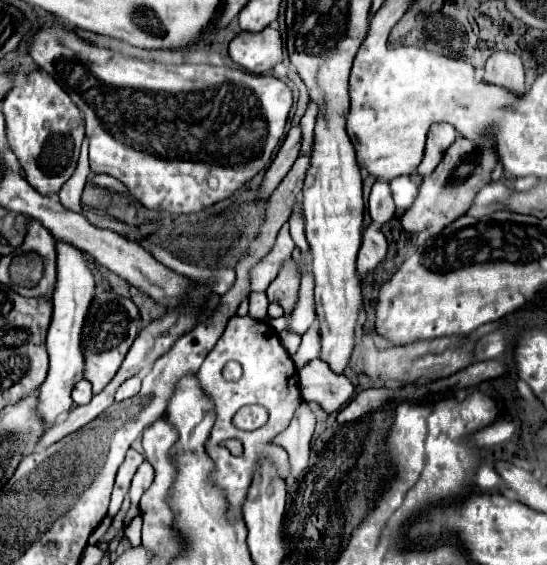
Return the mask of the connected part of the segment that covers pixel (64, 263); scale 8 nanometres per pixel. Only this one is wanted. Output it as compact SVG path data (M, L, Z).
M57 242L57 286L53 292L53 316L47 334L47 350L49 350L49 374L41 386L41 396L37 404L37 412L47 426L55 422L61 412L67 412L73 404L71 390L83 378L85 360L81 356L81 328L85 320L85 312L89 310L89 300L93 300L95 280L87 266L87 254L81 250Z

